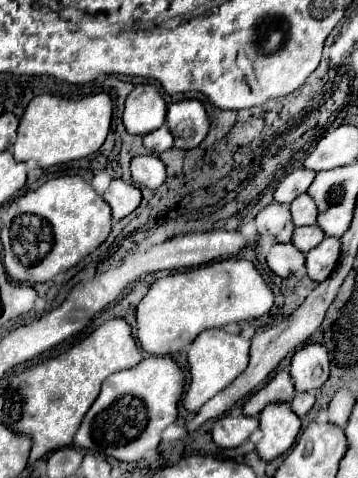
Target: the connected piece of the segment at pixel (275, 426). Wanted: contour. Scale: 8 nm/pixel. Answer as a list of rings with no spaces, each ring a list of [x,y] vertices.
[[[272,403],[260,413],[260,429],[264,435],[256,451],[264,461],[272,461],[294,443],[300,431],[300,417],[290,409],[290,403]]]

